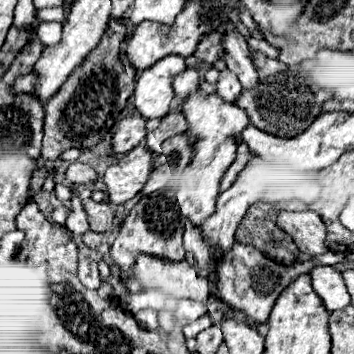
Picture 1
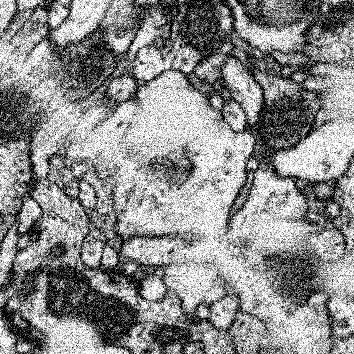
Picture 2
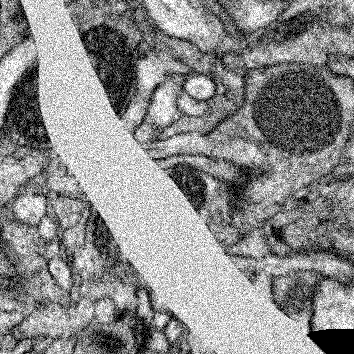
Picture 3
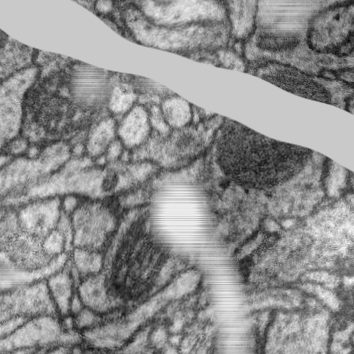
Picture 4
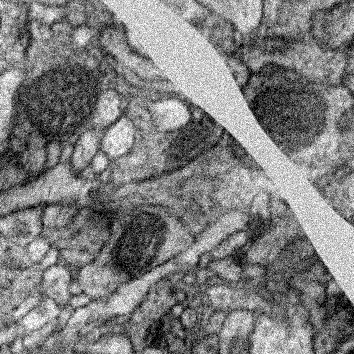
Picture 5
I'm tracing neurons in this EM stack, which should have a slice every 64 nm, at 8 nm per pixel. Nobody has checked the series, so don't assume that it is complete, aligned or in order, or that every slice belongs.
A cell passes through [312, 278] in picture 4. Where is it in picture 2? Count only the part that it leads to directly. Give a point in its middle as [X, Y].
[328, 244]

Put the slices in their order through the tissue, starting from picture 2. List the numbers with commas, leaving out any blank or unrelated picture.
2, 1, 3, 4, 5

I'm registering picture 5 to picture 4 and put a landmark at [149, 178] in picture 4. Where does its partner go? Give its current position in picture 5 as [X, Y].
[140, 182]

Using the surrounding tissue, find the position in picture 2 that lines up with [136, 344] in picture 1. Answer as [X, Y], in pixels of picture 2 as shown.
[139, 316]

